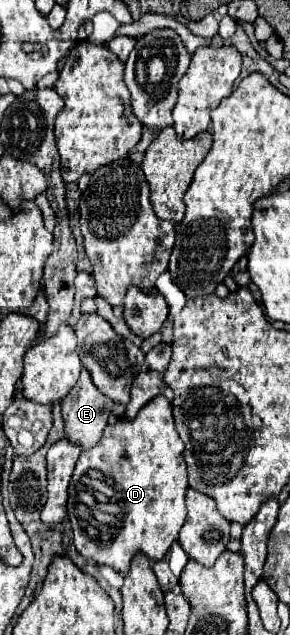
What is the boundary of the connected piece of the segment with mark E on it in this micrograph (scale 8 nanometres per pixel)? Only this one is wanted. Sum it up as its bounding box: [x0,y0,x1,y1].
[61,368,113,448]

